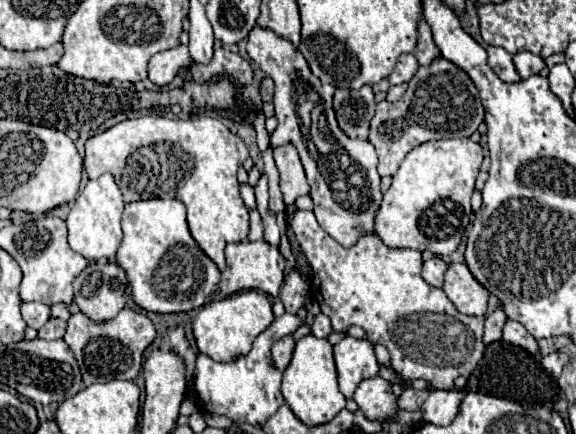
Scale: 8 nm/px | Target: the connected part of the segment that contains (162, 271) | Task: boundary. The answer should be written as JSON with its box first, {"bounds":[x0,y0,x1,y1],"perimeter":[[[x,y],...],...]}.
{"bounds":[117,200,219,312],"perimeter":[[[141,200],[125,204],[123,242],[117,264],[127,272],[137,306],[149,312],[189,312],[205,306],[217,292],[219,270],[189,234],[181,200]]]}

